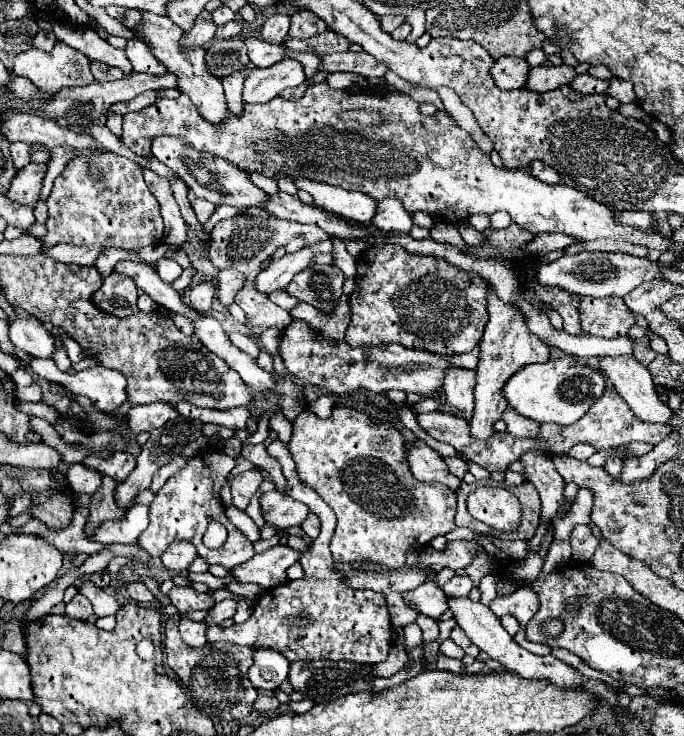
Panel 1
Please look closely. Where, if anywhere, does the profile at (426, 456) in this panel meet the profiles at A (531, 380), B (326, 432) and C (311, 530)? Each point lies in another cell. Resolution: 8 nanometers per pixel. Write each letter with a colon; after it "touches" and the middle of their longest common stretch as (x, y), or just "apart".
A: apart
B: touches (425, 481)
C: apart

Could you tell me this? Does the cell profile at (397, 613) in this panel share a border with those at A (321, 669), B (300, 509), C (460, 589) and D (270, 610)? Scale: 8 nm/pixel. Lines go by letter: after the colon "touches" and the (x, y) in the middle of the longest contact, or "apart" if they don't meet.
A: apart
B: apart
C: apart
D: touches (387, 609)

